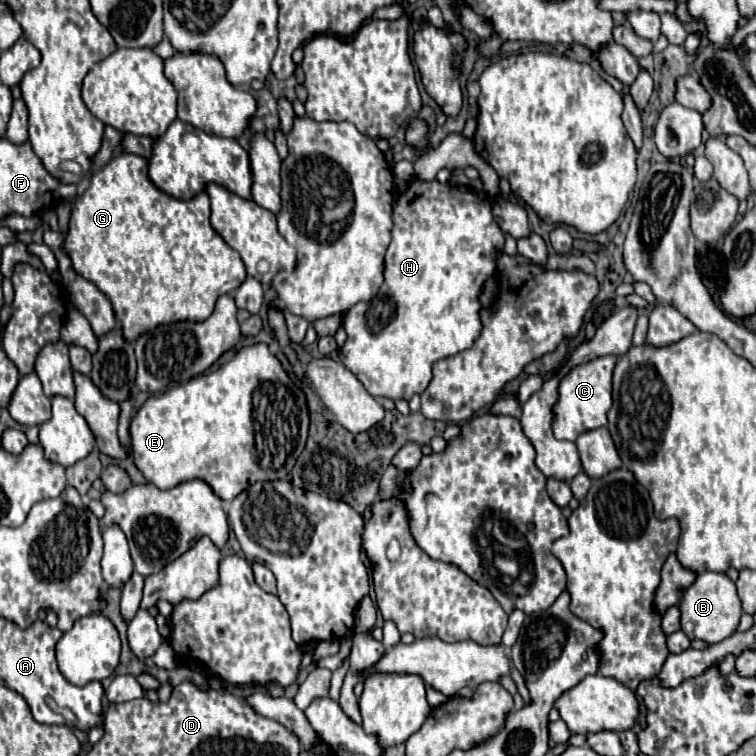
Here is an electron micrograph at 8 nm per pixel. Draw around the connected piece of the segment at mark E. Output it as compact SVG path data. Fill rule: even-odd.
M256 343L236 351L236 355L216 371L196 375L186 385L148 397L130 423L130 455L144 479L158 489L172 489L184 481L200 479L210 485L216 497L232 501L254 481L284 479L294 467L298 453L302 453L306 437L308 409L304 393L296 389L280 361L268 351L268 345Z

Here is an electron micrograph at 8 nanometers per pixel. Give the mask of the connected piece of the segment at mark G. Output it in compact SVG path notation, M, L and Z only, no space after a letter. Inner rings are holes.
M132 153L114 155L106 167L92 175L90 187L72 209L64 251L74 271L92 281L110 299L114 315L122 323L122 335L130 343L160 325L208 319L216 299L238 289L246 279L246 267L238 251L210 225L208 195L200 191L190 201L166 195L148 179L148 161Z

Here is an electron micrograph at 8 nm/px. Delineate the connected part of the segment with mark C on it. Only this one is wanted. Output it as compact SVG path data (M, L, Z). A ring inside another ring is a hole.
M614 355L596 357L584 365L576 365L562 377L558 385L558 401L554 405L552 429L558 439L576 441L578 435L608 425L606 413L612 405L612 371L616 365Z

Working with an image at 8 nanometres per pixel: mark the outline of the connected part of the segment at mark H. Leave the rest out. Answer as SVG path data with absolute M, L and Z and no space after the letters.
M414 179L410 183L410 187L398 195L396 203L394 203L394 229L392 229L392 241L390 241L390 247L386 251L386 259L384 259L384 283L380 287L380 291L376 293L376 297L372 301L360 301L356 303L354 307L350 307L348 313L344 313L344 329L348 333L348 339L346 343L338 349L338 357L340 361L358 377L358 381L368 389L370 395L374 397L388 397L388 399L412 399L412 395L420 395L426 385L430 383L430 377L432 377L432 363L440 361L440 359L446 359L454 353L460 353L464 349L468 349L470 345L474 345L476 337L480 335L482 331L482 323L480 323L480 301L478 301L478 295L482 291L482 285L488 277L492 277L496 273L496 249L502 249L504 247L504 233L502 229L498 227L498 223L494 221L492 213L490 213L490 205L492 201L486 197L486 195L480 195L480 193L462 193L458 187L450 185L450 183L438 183L436 179L434 181L420 181L420 179Z

